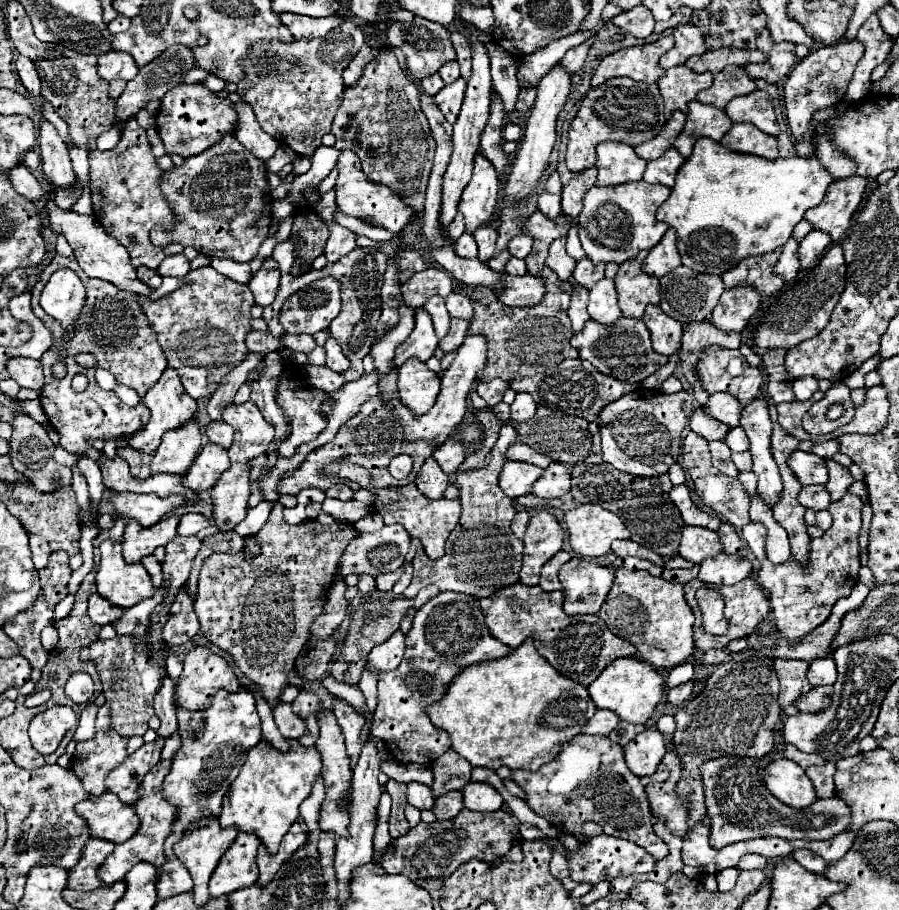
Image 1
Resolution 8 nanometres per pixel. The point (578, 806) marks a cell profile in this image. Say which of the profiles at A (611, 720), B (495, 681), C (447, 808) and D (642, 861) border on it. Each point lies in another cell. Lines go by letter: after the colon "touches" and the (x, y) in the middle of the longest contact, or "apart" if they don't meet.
A: touches (595, 734)
B: touches (548, 761)
C: apart
D: touches (633, 843)

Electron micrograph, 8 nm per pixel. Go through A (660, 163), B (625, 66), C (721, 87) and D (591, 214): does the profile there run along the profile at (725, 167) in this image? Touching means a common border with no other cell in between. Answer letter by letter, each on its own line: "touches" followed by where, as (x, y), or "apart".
A: touches (677, 172)
B: apart
C: apart
D: touches (657, 210)

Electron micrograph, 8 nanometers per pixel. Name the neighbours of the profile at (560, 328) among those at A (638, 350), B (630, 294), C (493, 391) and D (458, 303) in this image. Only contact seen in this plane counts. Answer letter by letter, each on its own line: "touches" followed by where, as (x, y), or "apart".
A: touches (573, 346)
B: apart
C: touches (494, 379)
D: touches (472, 308)

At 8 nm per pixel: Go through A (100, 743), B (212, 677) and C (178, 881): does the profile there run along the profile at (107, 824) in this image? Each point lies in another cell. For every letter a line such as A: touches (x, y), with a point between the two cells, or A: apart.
A: touches (99, 794)
B: apart
C: apart

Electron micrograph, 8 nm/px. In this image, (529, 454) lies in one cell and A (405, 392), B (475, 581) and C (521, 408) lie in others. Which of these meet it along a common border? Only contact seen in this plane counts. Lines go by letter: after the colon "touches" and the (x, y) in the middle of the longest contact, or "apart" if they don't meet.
A: apart
B: touches (507, 450)
C: apart

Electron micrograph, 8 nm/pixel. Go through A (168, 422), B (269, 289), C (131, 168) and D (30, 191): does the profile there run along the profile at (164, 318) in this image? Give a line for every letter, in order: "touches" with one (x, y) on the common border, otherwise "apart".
A: touches (182, 383)
B: touches (251, 293)
C: apart
D: apart

